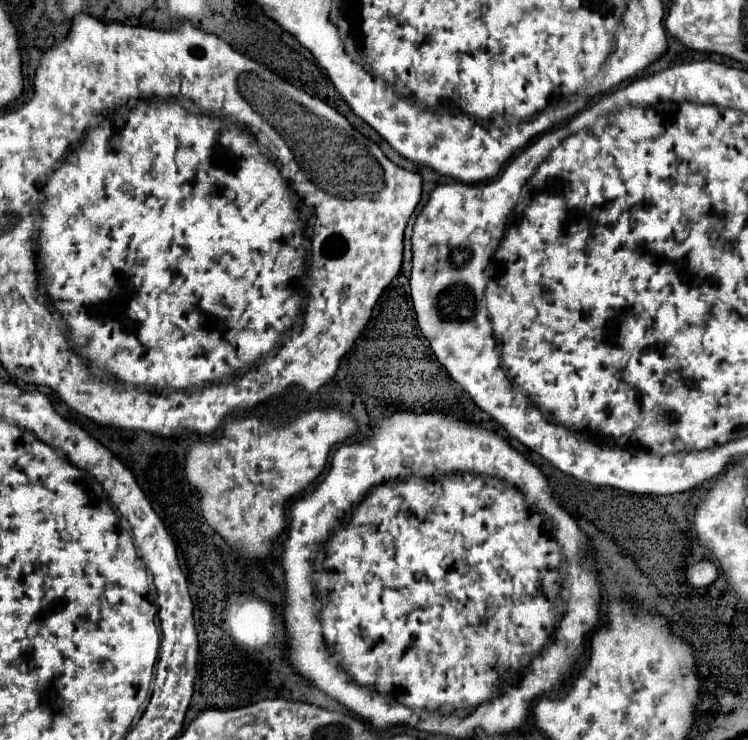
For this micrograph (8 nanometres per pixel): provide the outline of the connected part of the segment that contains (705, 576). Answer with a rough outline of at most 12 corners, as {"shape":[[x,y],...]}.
{"shape":[[711,560],[697,562],[687,570],[689,584],[709,586],[719,578]]}

